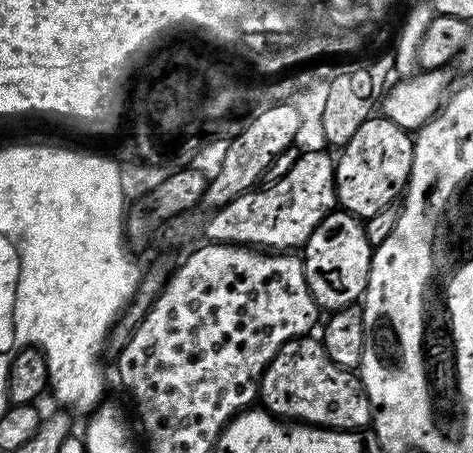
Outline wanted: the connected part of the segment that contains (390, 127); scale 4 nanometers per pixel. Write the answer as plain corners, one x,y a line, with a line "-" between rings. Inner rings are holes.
371,115
352,135
340,155
342,158
337,158
334,170
337,204
359,219
369,219
382,209
393,206
405,190
414,158
414,142
407,130
389,118

